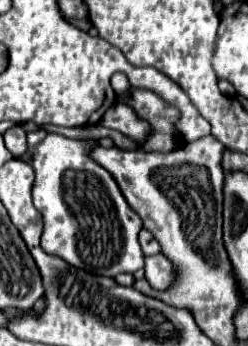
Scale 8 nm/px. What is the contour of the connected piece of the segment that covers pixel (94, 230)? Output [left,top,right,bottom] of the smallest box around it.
[33,133,143,277]

